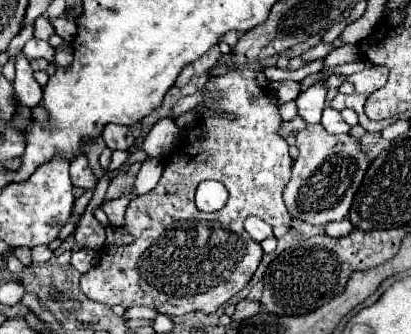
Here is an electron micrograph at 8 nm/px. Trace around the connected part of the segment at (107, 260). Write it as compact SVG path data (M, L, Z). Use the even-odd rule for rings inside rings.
M240 68L226 76L210 78L204 86L204 92L214 90L220 90L224 96L222 100L206 102L208 110L216 110L216 116L208 114L202 118L204 130L208 134L206 140L182 144L178 152L166 160L164 174L158 186L128 204L124 228L134 236L134 242L130 246L106 246L102 250L98 266L82 274L80 290L88 298L106 306L154 306L154 310L166 316L184 316L196 310L202 310L206 314L216 312L224 302L228 302L250 282L262 260L262 248L244 230L244 220L250 214L256 214L272 226L282 224L290 228L292 216L288 214L288 208L282 200L282 190L292 174L292 158L288 156L286 140L278 134L278 128L282 126L278 108L272 104L268 90L256 84L256 70L250 68ZM228 112L236 114L238 118L228 120L224 116ZM202 180L218 180L228 188L230 198L222 210L208 214L196 208L194 192Z

